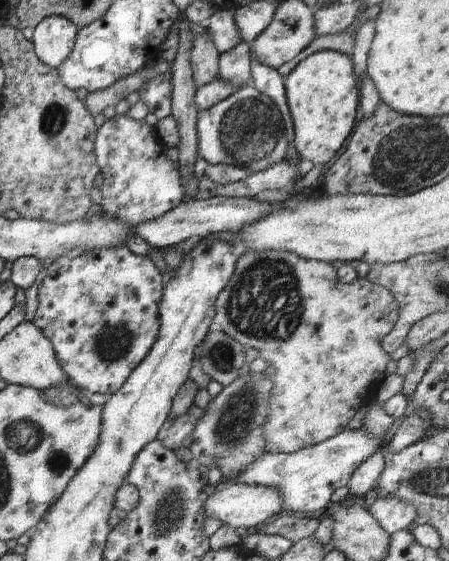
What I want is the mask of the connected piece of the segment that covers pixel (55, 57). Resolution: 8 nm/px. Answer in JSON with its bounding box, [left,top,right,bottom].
[31,16,78,68]

